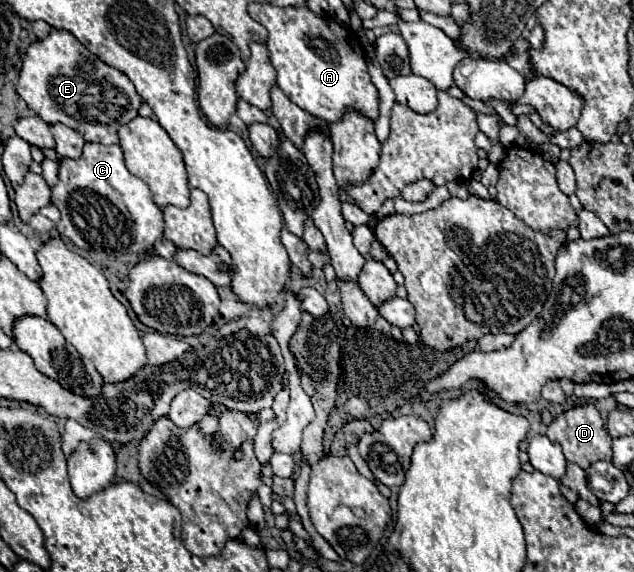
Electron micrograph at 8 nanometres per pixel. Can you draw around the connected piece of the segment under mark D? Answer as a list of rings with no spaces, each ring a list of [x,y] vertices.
[[[591,404],[567,410],[561,416],[557,416],[547,428],[547,438],[551,442],[561,444],[565,458],[573,464],[579,464],[581,468],[589,468],[597,460],[609,460],[611,436],[605,432],[605,420],[599,416],[595,406]]]

